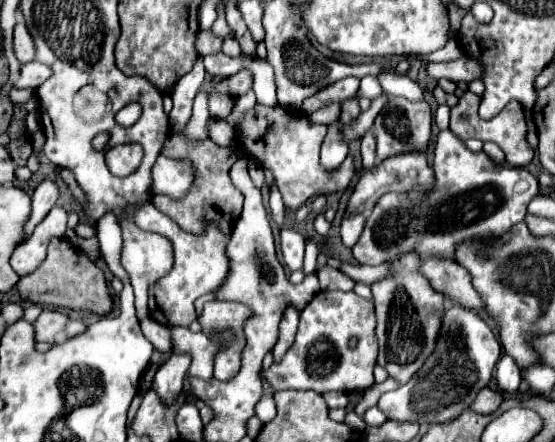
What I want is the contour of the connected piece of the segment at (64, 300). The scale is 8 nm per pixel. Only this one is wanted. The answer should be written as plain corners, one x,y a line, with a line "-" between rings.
52,239
48,245
48,257
34,271
18,281
20,295
42,307
68,307
68,309
88,309
94,313
108,313
112,309
112,295
106,285
102,271
96,271
96,265
88,263
84,255
76,253
68,241

